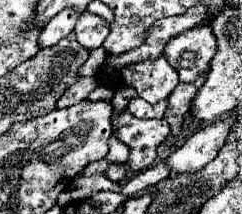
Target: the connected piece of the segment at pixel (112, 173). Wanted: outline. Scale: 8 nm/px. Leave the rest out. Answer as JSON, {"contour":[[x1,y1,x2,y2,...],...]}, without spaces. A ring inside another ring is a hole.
{"contour":[[110,163,104,171,104,175,110,179,110,181,122,181,126,177,126,165,124,163]]}

